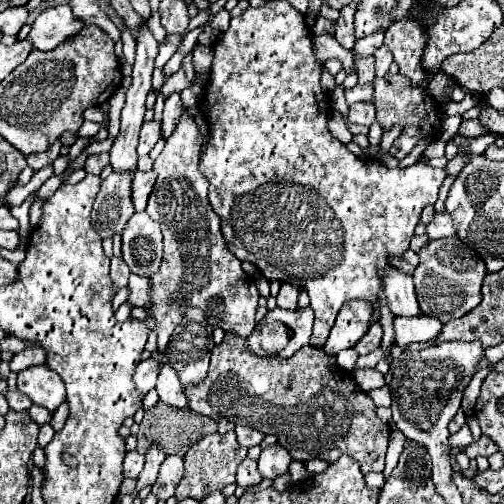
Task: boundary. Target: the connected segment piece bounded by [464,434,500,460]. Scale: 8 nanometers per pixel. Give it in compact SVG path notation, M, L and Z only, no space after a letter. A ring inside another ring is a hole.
M480 436L480 440L476 440L476 442L472 442L464 452L468 454L468 458L478 458L478 456L492 456L494 452L498 452L500 448L494 444L494 440L492 438L488 438L488 436Z

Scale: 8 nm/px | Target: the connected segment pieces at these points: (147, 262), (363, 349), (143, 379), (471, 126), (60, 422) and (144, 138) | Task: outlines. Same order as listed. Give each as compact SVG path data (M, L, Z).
M136 212L122 234L122 258L138 276L158 272L162 264L162 232L160 226L146 214Z
M374 322L370 330L366 332L366 336L359 340L353 348L359 355L366 355L380 346L382 337L383 329L380 322Z
M148 358L148 360L142 360L138 364L138 370L134 374L134 382L136 382L136 388L140 394L146 394L148 390L152 390L156 386L156 378L158 378L160 370L158 370L158 360L154 358Z
M464 120L458 128L458 136L466 136L466 138L476 138L486 134L486 128L478 122L478 120Z
M64 402L64 404L54 412L54 416L52 416L52 420L50 420L50 426L54 426L56 430L62 430L62 426L66 424L66 418L68 418L68 404Z
M150 120L150 122L144 122L142 130L140 130L137 154L138 156L146 156L154 146L156 142L162 138L162 124L156 122L156 120Z

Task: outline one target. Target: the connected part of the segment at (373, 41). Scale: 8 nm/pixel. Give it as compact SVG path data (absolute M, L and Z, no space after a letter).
M380 30L380 34L372 34L370 38L362 38L362 40L356 40L356 46L354 46L354 52L356 54L374 54L380 46L382 46L382 40L384 40L384 32L386 30Z

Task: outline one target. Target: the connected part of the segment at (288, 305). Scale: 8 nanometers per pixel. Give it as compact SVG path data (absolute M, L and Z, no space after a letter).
M282 284L276 300L278 300L278 306L280 308L286 308L286 310L294 310L298 306L298 292L300 288L298 286L292 286L292 284Z

